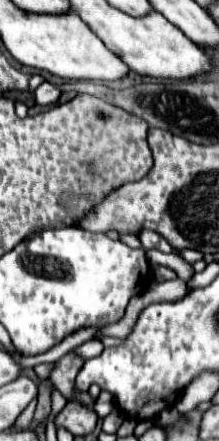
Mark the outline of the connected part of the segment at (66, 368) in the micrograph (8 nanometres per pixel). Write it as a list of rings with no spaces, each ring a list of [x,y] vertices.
[[[67,353],[65,357],[61,357],[53,369],[53,373],[49,375],[49,379],[53,381],[55,389],[67,399],[67,401],[79,401],[83,405],[93,405],[93,399],[89,397],[89,393],[85,391],[77,391],[75,387],[75,375],[79,373],[79,367],[83,365],[81,359],[77,359],[73,353]]]

